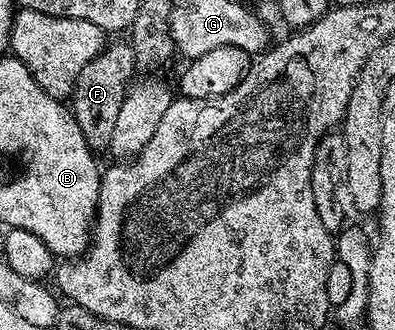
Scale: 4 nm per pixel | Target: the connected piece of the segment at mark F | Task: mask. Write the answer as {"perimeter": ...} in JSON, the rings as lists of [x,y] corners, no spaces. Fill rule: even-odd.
{"perimeter":[[[117,40],[121,41],[115,42],[114,45],[113,42],[106,44],[101,53],[95,55],[95,59],[91,59],[87,67],[83,67],[83,71],[79,71],[73,84],[71,112],[77,120],[83,139],[94,151],[108,150],[111,130],[115,128],[115,119],[119,116],[119,107],[123,107],[127,86],[135,73],[133,49],[129,46],[128,40]]]}

